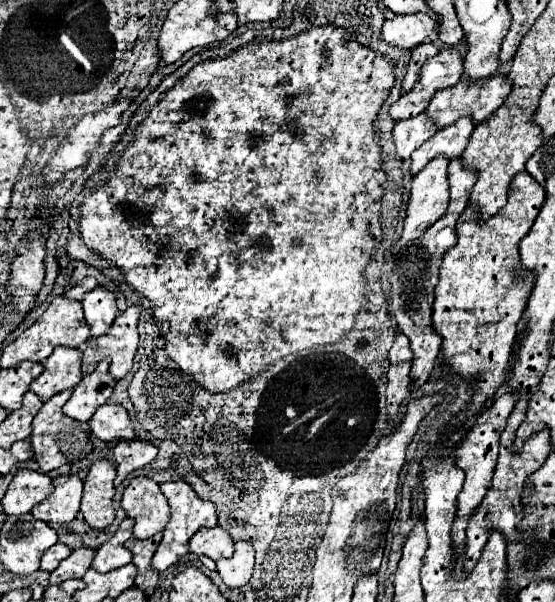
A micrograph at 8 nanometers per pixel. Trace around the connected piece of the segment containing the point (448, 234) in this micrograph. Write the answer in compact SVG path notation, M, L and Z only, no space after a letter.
M456 157L454 161L450 161L448 165L448 177L450 177L450 205L446 209L446 213L426 231L422 233L418 239L410 241L396 257L394 263L394 271L390 273L388 281L390 281L390 303L392 303L392 315L398 321L400 331L410 339L412 351L414 351L414 359L412 359L412 377L416 379L414 389L422 387L428 377L430 371L436 363L442 339L434 333L432 327L432 301L434 301L434 287L438 283L438 269L442 265L442 257L444 253L456 243L456 221L460 217L460 213L464 211L474 181L478 179L478 175L474 173L474 169L464 167L462 165L462 157Z

